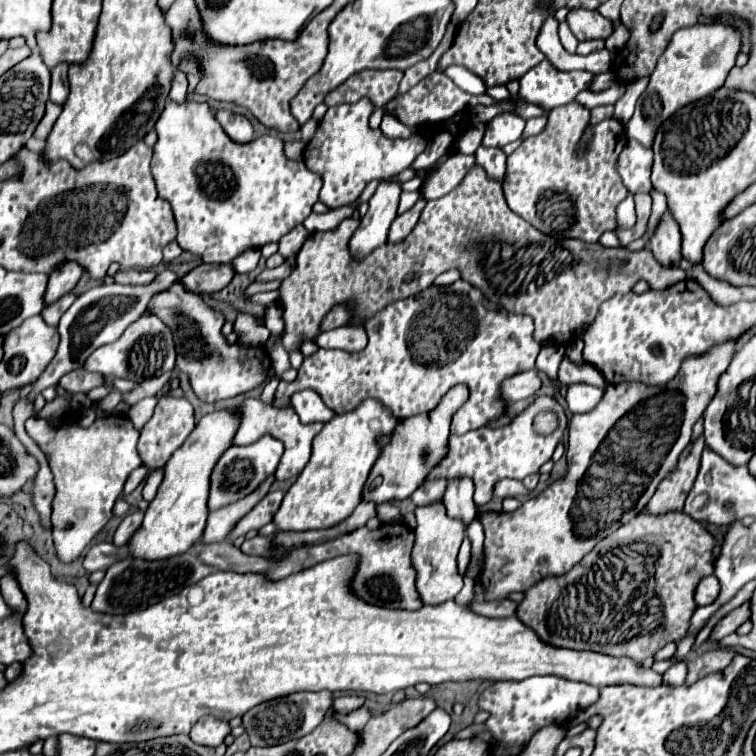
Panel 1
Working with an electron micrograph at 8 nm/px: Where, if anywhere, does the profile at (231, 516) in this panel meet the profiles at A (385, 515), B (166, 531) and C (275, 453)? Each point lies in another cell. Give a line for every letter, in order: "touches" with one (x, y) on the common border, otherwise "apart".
A: apart
B: touches (205, 525)
C: touches (243, 496)

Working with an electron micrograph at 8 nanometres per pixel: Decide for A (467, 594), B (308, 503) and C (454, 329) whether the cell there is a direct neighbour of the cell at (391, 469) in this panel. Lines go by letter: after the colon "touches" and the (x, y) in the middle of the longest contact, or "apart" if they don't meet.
A: apart
B: touches (369, 473)
C: touches (439, 403)

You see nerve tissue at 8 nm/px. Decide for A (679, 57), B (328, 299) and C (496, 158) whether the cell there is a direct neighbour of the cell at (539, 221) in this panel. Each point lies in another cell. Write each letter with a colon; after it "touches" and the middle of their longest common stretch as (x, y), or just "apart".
A: touches (625, 132)
B: touches (535, 226)
C: touches (505, 168)

